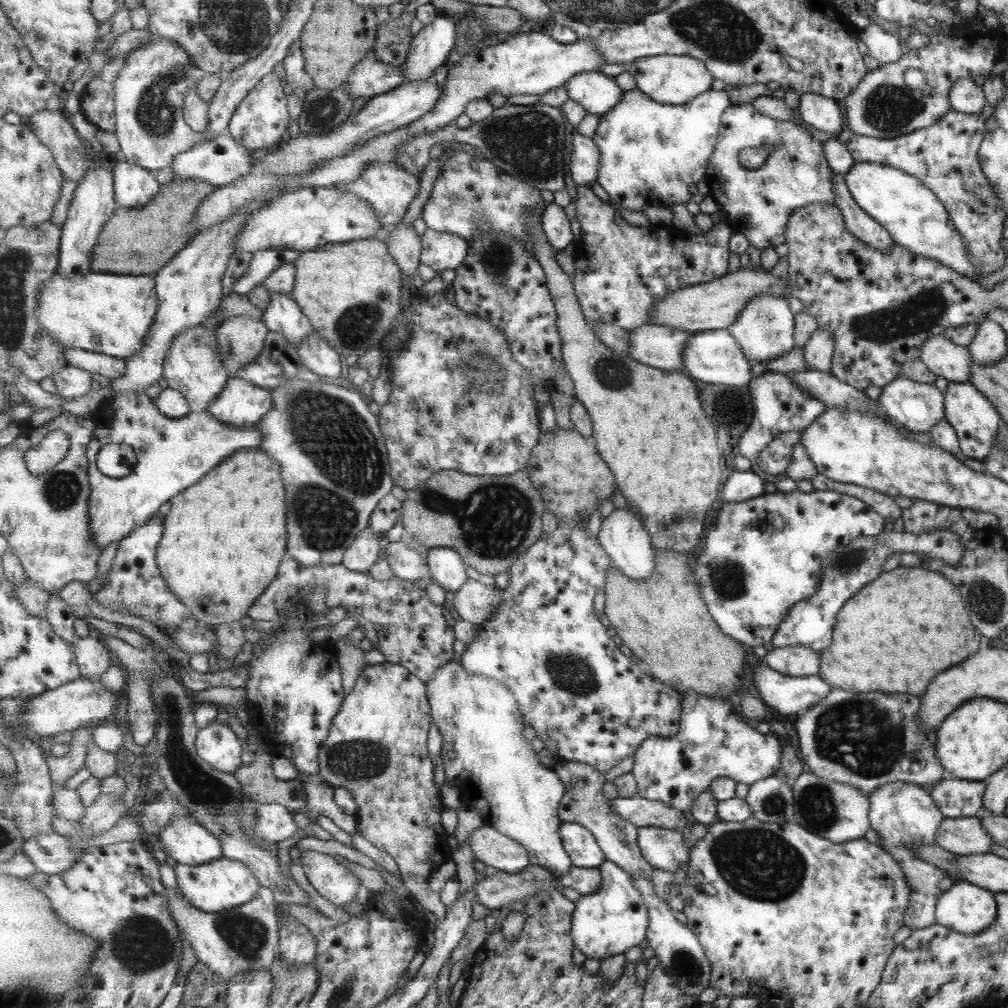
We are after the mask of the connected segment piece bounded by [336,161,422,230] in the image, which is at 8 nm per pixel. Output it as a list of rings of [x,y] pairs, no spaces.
[[[375,161],[373,164],[366,164],[355,180],[338,182],[336,187],[341,192],[352,192],[359,198],[365,198],[373,206],[377,221],[383,227],[391,230],[405,219],[407,212],[409,212],[409,206],[415,202],[415,197],[418,197],[421,177],[422,174],[407,172],[395,162]]]

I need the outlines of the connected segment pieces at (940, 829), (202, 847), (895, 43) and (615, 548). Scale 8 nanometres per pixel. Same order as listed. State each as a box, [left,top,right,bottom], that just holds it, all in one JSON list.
[[934,816,991,855],[159,817,223,864],[859,22,904,65],[598,508,657,580]]

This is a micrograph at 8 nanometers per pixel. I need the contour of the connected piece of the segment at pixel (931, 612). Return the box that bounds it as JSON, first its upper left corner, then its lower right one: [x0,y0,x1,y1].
[817,566,979,696]

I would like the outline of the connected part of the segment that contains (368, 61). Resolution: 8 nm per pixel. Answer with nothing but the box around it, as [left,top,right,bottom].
[342,50,406,105]

